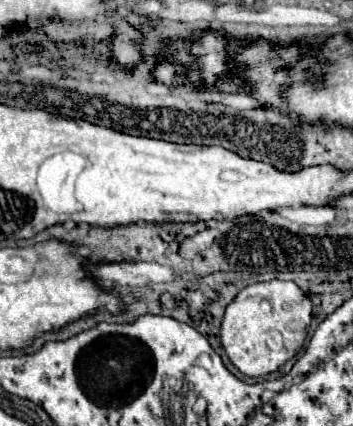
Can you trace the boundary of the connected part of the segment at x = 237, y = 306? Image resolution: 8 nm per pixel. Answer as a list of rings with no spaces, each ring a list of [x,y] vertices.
[[[271,280],[243,288],[221,322],[221,342],[229,360],[247,376],[263,376],[275,372],[291,360],[305,344],[311,324],[311,300],[295,282]]]

